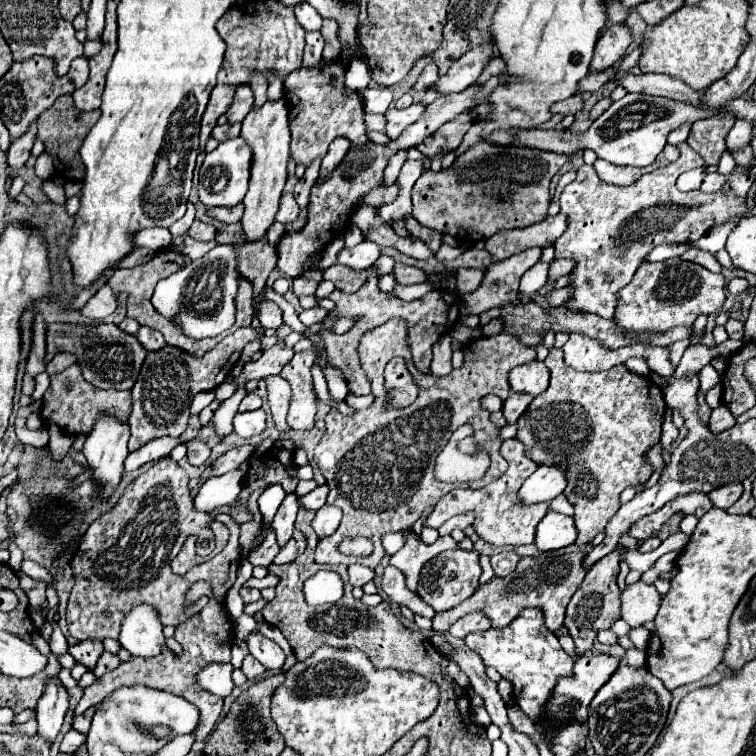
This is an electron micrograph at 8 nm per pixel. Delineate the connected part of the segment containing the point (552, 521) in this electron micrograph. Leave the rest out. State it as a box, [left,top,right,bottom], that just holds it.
[534,511,578,551]

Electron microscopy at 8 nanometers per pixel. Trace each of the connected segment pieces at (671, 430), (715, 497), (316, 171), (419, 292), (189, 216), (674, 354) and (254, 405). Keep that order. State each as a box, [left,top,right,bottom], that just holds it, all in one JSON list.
[[660,409,678,447],[708,483,744,509],[294,159,322,209],[390,282,434,301],[169,203,196,238],[668,339,690,365],[238,393,262,411]]

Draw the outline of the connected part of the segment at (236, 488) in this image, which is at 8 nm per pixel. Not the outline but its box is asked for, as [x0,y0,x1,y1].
[194,469,246,511]

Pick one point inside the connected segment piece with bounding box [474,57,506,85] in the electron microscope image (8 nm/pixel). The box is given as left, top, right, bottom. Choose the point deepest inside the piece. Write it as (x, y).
(495, 66)

